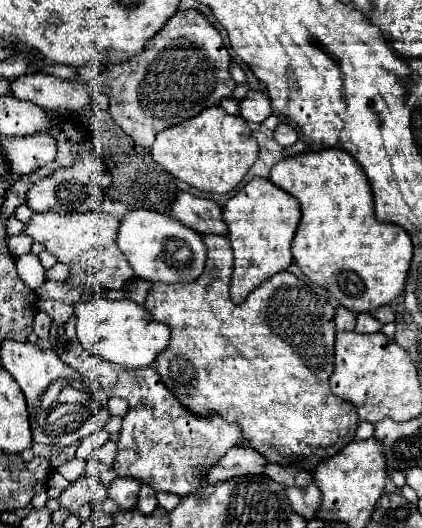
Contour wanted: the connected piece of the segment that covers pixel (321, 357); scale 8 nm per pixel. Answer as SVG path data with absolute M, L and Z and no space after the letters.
M202 235L202 239L204 239L206 251L208 251L206 267L204 267L204 273L194 283L172 283L172 285L168 285L168 283L152 283L152 287L148 291L144 309L150 311L150 315L156 321L166 323L170 327L170 331L172 331L168 347L154 361L154 369L162 377L164 385L174 393L174 397L180 403L184 403L184 407L188 407L190 411L200 413L200 415L204 415L204 413L220 413L228 423L238 423L242 427L242 431L244 431L244 439L256 451L260 451L268 461L282 463L282 465L288 465L288 463L294 463L294 461L304 463L306 459L310 459L316 453L316 449L330 447L330 445L338 443L342 437L346 437L348 431L352 431L358 425L358 415L356 415L354 405L344 401L344 399L340 399L340 397L336 397L336 395L332 395L332 391L328 387L328 379L330 379L332 369L334 369L334 335L336 335L334 307L324 297L316 295L306 281L298 279L290 271L282 271L282 273L272 275L270 279L260 283L254 291L250 291L250 295L244 299L242 305L234 305L230 295L228 295L228 281L230 281L230 275L232 275L230 241L228 241L226 235Z

